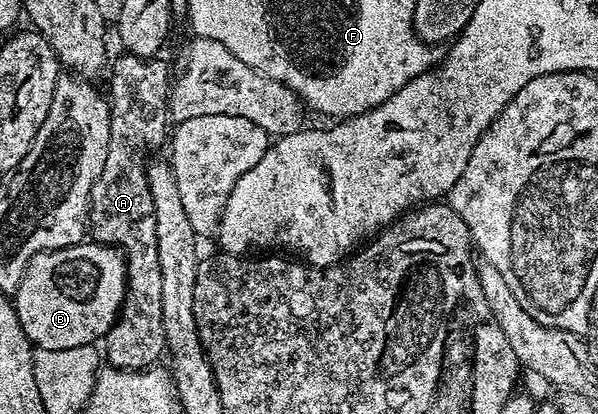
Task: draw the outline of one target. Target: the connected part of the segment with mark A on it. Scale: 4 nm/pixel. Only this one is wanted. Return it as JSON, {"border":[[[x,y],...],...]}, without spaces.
{"border":[[[119,54],[119,57],[112,59],[109,64],[109,76],[111,72],[111,92],[109,91],[109,103],[111,106],[111,137],[109,138],[109,146],[105,154],[105,166],[101,166],[101,174],[97,178],[97,182],[93,182],[93,190],[91,191],[91,205],[87,211],[89,221],[89,236],[96,244],[106,244],[113,248],[118,248],[127,261],[127,295],[123,298],[123,307],[119,313],[115,325],[103,337],[105,350],[103,356],[106,363],[119,369],[127,370],[146,370],[150,366],[156,365],[166,353],[167,343],[165,342],[165,326],[163,325],[163,315],[161,314],[161,266],[157,260],[157,230],[155,229],[155,211],[153,210],[153,196],[149,194],[149,178],[147,177],[147,165],[149,163],[150,154],[154,148],[159,148],[169,136],[169,113],[167,111],[167,98],[169,89],[173,79],[172,69],[167,69],[167,64],[163,58],[148,58],[145,56],[132,56],[130,54]]]}

